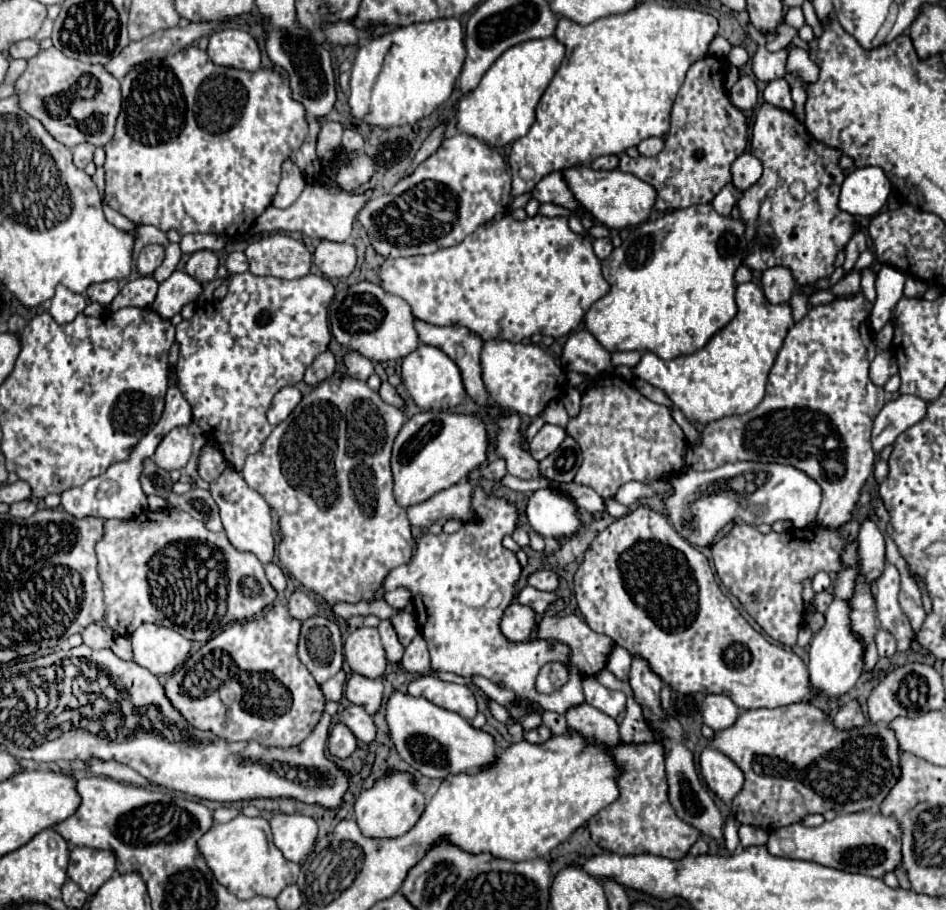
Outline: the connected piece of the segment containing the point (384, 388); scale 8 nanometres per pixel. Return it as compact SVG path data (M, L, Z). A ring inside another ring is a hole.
M381 381L381 387L379 387L379 397L385 401L385 403L391 403L395 407L403 407L403 399L397 395L395 387L389 385L389 381Z

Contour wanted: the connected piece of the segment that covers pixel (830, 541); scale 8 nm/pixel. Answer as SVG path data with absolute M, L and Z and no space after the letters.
M856 519L841 525L839 529L817 527L817 535L813 529L797 529L793 535L775 531L763 535L747 523L737 523L713 547L715 569L721 583L741 601L747 613L769 637L787 647L795 647L797 633L804 625L803 581L813 579L819 571L841 571L844 567L841 553L847 542L857 537L858 531Z

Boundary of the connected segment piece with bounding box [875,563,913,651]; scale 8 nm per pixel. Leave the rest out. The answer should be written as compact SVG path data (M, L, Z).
M887 563L883 575L875 581L877 593L877 621L881 629L889 631L897 641L897 651L907 651L913 639L913 629L909 625L909 619L899 607L897 595L899 595L899 571Z

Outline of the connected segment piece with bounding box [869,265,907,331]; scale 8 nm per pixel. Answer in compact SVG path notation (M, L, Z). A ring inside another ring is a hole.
M883 265L881 271L877 273L877 281L875 281L877 301L869 315L869 323L873 331L881 331L883 325L891 319L897 301L903 297L905 279L907 275L903 271L897 271L895 267L889 267L889 265Z

